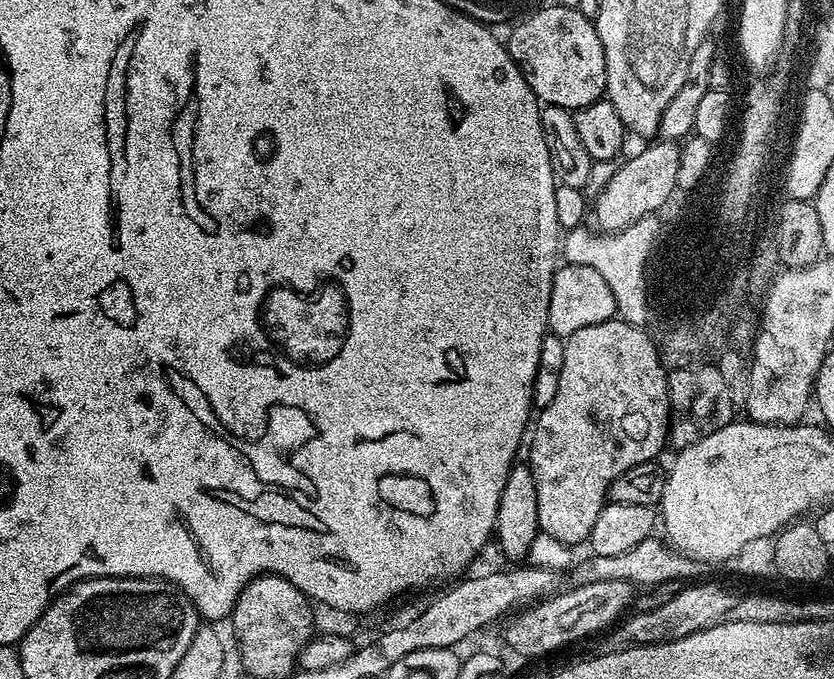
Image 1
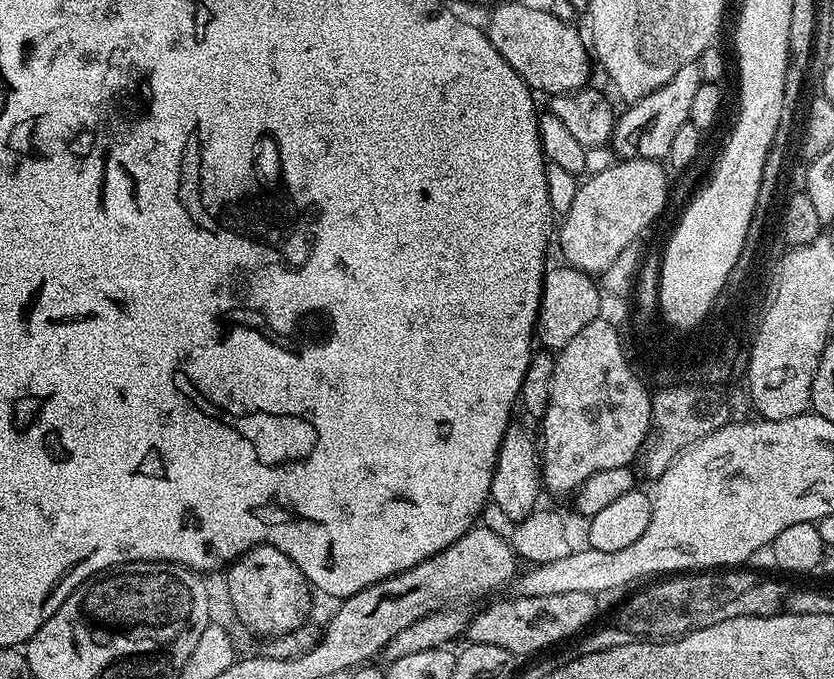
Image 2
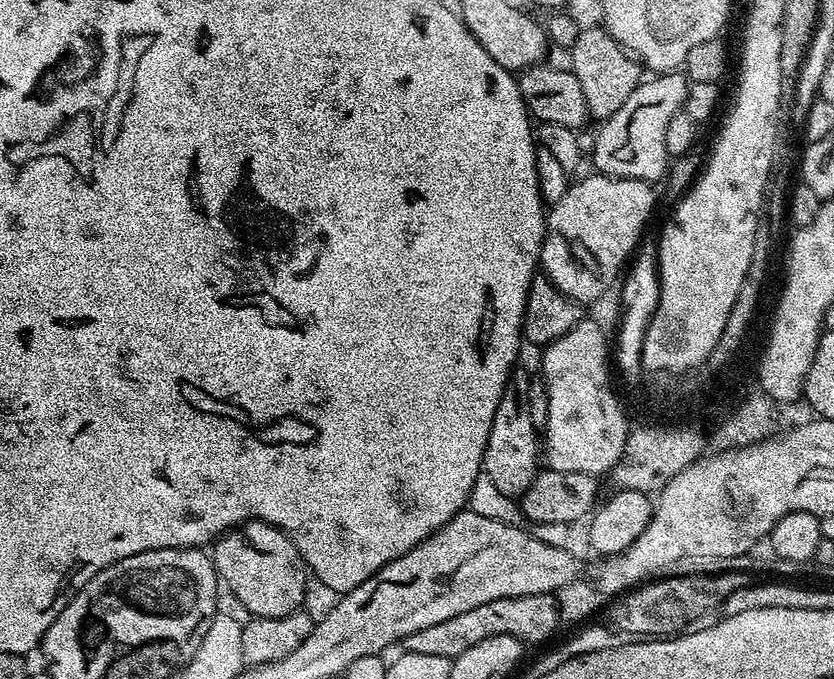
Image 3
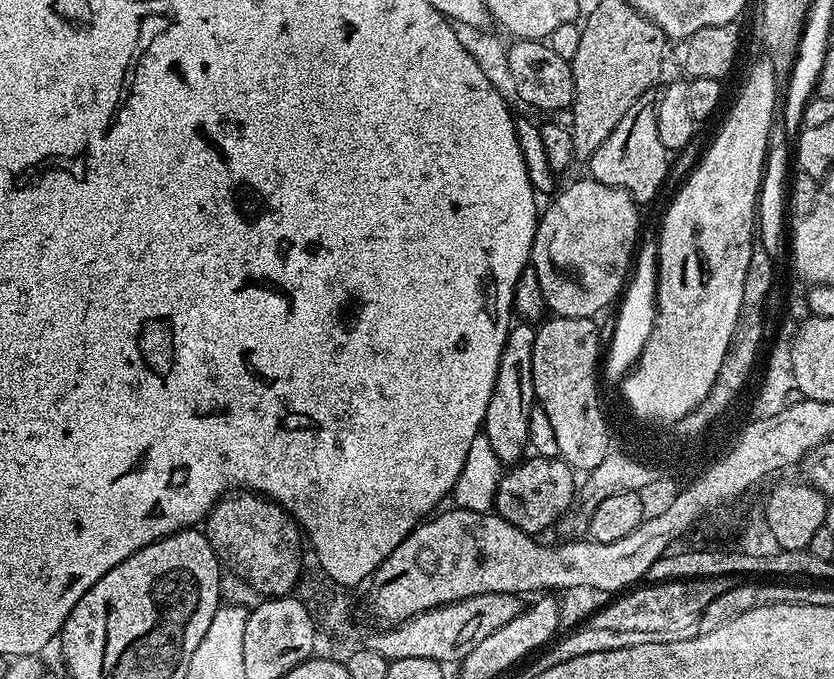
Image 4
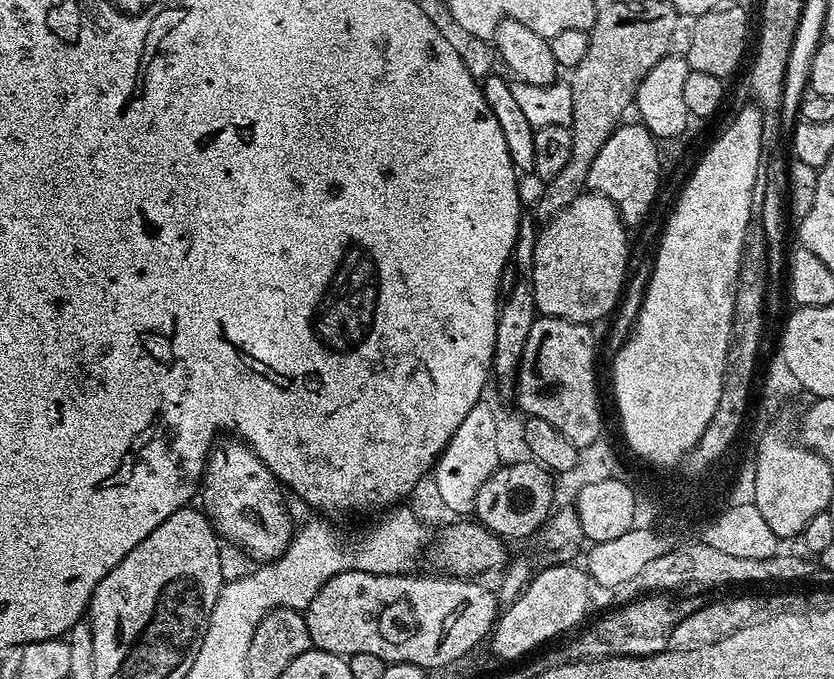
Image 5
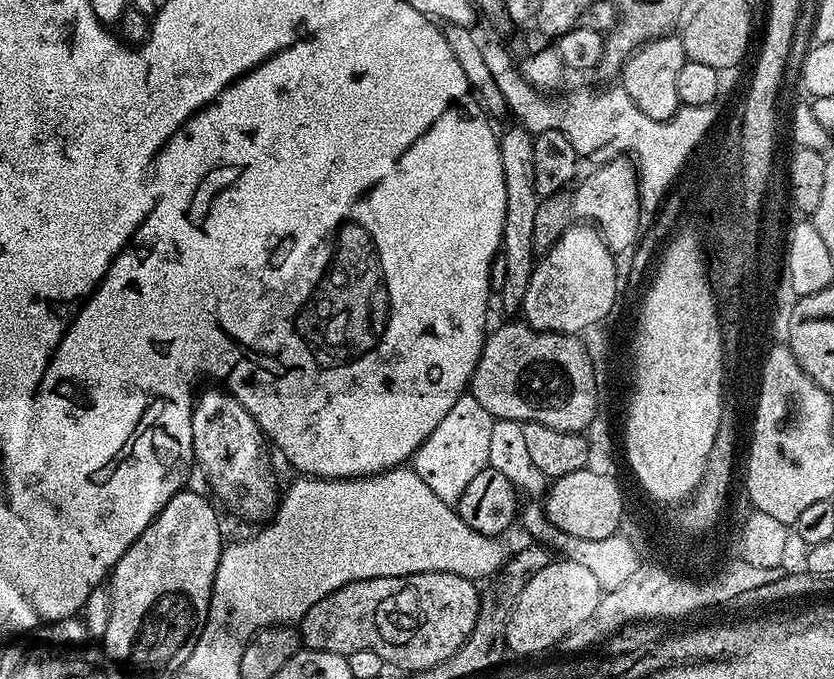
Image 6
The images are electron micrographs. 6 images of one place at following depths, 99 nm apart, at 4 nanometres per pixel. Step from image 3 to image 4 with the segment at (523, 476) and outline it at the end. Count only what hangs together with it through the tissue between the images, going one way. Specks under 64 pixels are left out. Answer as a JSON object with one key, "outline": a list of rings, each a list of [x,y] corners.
{"outline":[[[528,322],[513,323],[508,329],[506,346],[502,346],[502,358],[498,362],[498,374],[494,378],[494,390],[490,394],[490,406],[486,406],[482,434],[490,446],[494,446],[494,454],[504,466],[515,465],[526,452],[530,410],[534,407],[532,355],[535,337],[536,328]]]}

